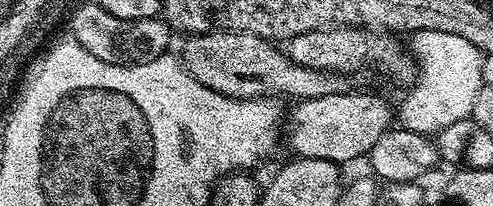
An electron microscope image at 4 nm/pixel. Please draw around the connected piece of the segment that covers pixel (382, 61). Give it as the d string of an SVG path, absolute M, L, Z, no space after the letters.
M327 28L325 30L313 30L312 32L304 32L300 36L290 39L288 43L288 57L291 62L295 62L295 64L303 66L304 68L333 71L335 74L341 76L349 76L348 74L354 74L357 72L357 70L379 70L379 72L382 73L384 77L391 78L391 80L394 82L407 82L407 84L413 83L416 78L415 60L409 53L407 53L407 51L404 49L404 46L404 51L402 51L402 46L397 41L399 41L399 39L397 37L391 36L389 33L379 32L376 30L367 30L365 28Z

